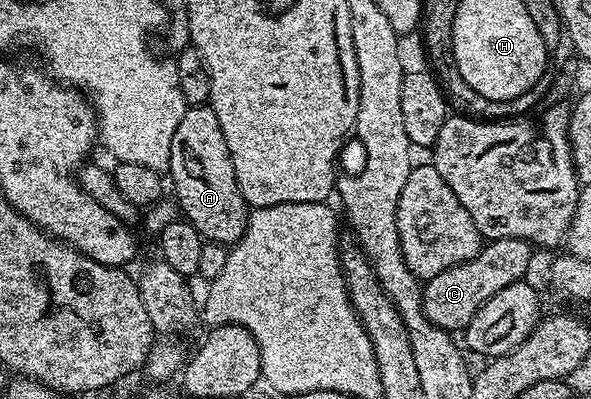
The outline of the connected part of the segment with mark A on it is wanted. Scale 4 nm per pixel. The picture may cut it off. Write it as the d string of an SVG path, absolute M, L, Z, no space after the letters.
M211 105L188 106L185 116L181 116L181 124L177 124L177 132L173 132L169 182L175 185L175 198L183 209L182 217L197 228L204 240L220 242L230 248L243 239L249 207L241 196L241 188L237 188L233 160L217 112L213 112Z

